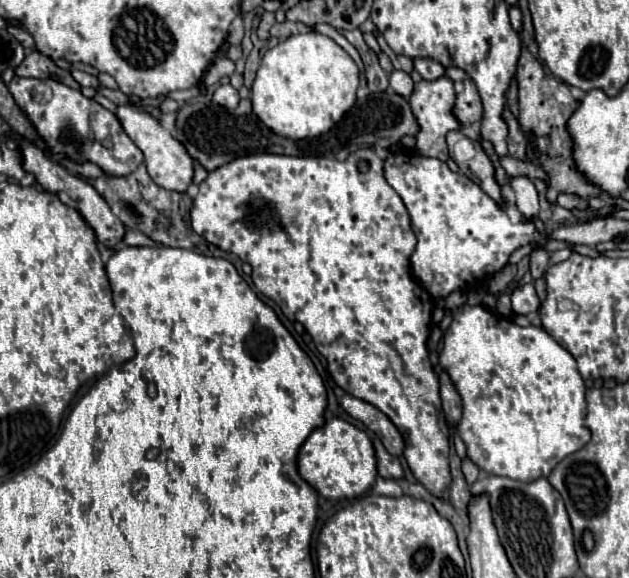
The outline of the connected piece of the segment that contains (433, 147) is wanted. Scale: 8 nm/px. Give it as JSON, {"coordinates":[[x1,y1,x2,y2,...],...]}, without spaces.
{"coordinates":[[441,77,437,81,421,81,415,85,415,91,411,95,411,111,415,113,417,125,419,125,419,133,417,137,417,153,423,157,435,157,441,161,447,161,447,143,445,143,445,135,453,129,461,129,461,123,453,117,451,109,455,103,455,91,453,91,453,81,447,77]]}

